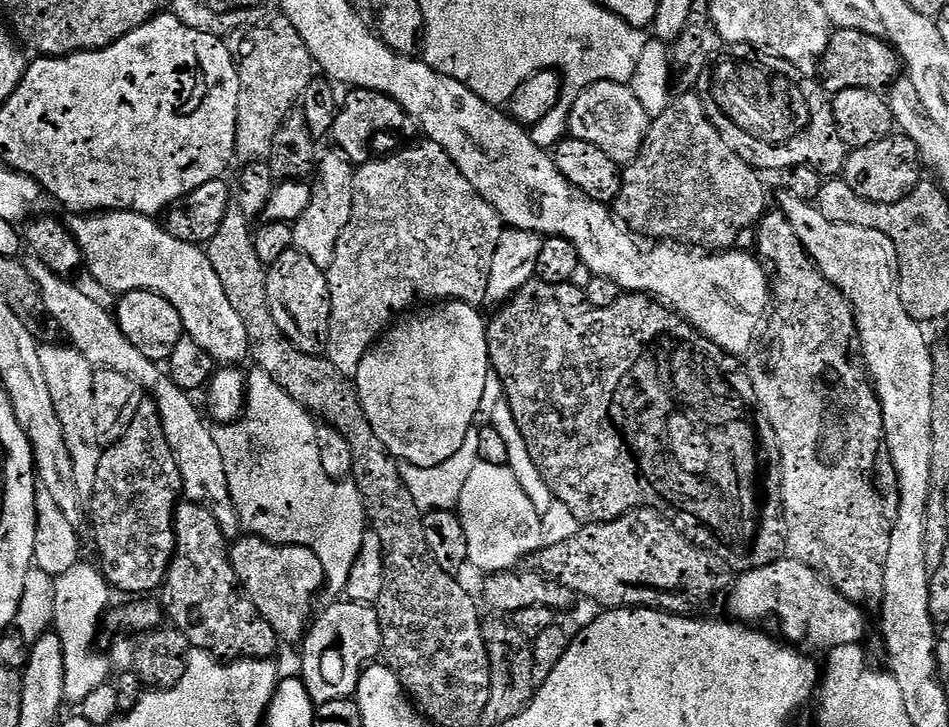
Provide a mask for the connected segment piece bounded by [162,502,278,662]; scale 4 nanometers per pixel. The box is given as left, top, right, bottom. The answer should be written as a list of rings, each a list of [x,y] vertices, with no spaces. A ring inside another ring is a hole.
[[[181,502],[176,505],[174,513],[174,533],[176,535],[176,551],[172,554],[172,563],[168,566],[168,572],[164,575],[163,585],[168,588],[172,588],[172,596],[168,596],[168,607],[162,610],[163,615],[172,620],[170,621],[171,627],[177,628],[180,633],[188,639],[189,645],[193,649],[206,652],[213,658],[219,658],[224,662],[235,662],[239,659],[242,660],[262,660],[265,658],[272,658],[272,655],[276,652],[276,644],[278,645],[278,637],[275,630],[270,626],[270,622],[263,620],[258,614],[258,610],[244,595],[239,584],[236,583],[236,575],[232,569],[232,562],[230,559],[229,549],[224,548],[226,543],[226,537],[223,532],[220,531],[218,522],[214,518],[214,514],[210,514],[210,510],[206,510],[201,504],[194,504],[191,502]]]

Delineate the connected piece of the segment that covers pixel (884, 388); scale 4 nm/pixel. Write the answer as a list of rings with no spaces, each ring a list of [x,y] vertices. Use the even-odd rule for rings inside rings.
[[[788,196],[784,200],[783,215],[787,216],[797,238],[804,244],[804,251],[812,258],[816,269],[825,276],[829,283],[840,293],[854,309],[855,322],[858,329],[858,343],[862,353],[863,363],[876,389],[876,396],[882,406],[884,415],[884,440],[890,464],[900,464],[900,471],[894,474],[895,483],[904,480],[904,472],[912,476],[912,468],[916,468],[916,452],[896,452],[896,448],[908,448],[908,440],[916,444],[916,440],[932,440],[932,365],[933,349],[928,348],[928,340],[924,337],[921,325],[915,318],[909,316],[902,306],[900,297],[900,273],[896,263],[894,240],[886,238],[879,227],[863,228],[853,224],[830,222],[821,214],[819,207],[803,204],[796,196]]]

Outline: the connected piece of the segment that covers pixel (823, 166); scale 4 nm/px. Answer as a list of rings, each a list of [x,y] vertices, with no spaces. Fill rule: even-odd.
[[[810,78],[810,106],[814,112],[814,124],[810,126],[808,132],[804,130],[804,132],[796,134],[796,142],[790,144],[788,148],[782,148],[782,150],[764,148],[728,124],[722,133],[726,134],[724,140],[726,146],[735,148],[738,158],[745,160],[750,167],[763,170],[765,173],[767,173],[766,171],[776,172],[779,168],[813,168],[814,171],[821,172],[824,178],[835,177],[837,174],[843,173],[844,159],[847,158],[849,149],[836,129],[836,119],[832,113],[829,97],[822,91],[821,85],[812,78]]]

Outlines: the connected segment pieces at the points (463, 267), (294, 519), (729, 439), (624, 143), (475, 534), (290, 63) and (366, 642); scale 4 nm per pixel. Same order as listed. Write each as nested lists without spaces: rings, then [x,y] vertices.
[[[424,142],[421,148],[408,148],[406,150],[404,148],[396,152],[395,155],[361,163],[355,169],[352,188],[353,208],[350,220],[346,223],[345,228],[340,232],[340,236],[336,240],[332,264],[326,269],[328,289],[330,290],[330,322],[328,323],[326,358],[336,367],[336,371],[341,374],[355,373],[356,367],[362,362],[364,355],[377,340],[381,339],[385,329],[401,314],[415,309],[419,305],[416,304],[419,300],[428,300],[424,302],[461,300],[463,304],[483,305],[487,294],[487,279],[490,278],[491,263],[494,259],[494,252],[498,249],[498,242],[502,233],[500,215],[476,193],[470,181],[456,169],[456,163],[438,145],[431,142]]]
[[[259,370],[249,371],[246,376],[246,403],[252,412],[242,412],[248,420],[240,432],[232,432],[232,444],[228,444],[228,461],[224,470],[228,475],[228,489],[238,514],[240,523],[251,535],[259,536],[278,544],[296,544],[296,532],[304,536],[304,545],[320,548],[322,560],[328,560],[324,569],[327,587],[343,589],[352,573],[352,563],[360,552],[366,536],[366,517],[360,492],[351,479],[339,482],[331,480],[323,472],[316,449],[316,429],[313,417],[304,407],[294,402],[278,385],[270,374]]]
[[[532,278],[527,284],[521,286],[520,289],[512,293],[510,299],[497,311],[497,316],[493,320],[487,321],[486,327],[488,330],[488,362],[491,371],[500,379],[500,387],[502,389],[503,399],[506,401],[508,408],[512,411],[514,422],[517,423],[517,428],[521,432],[522,438],[526,442],[526,450],[529,451],[530,458],[537,467],[541,478],[545,480],[546,486],[549,487],[554,500],[567,507],[581,525],[585,524],[605,524],[611,520],[616,520],[619,516],[624,516],[628,512],[633,512],[635,508],[650,508],[661,514],[668,512],[677,512],[680,516],[689,516],[695,520],[701,529],[706,530],[706,522],[708,528],[710,526],[718,526],[718,510],[726,508],[724,504],[730,502],[744,502],[744,504],[752,504],[752,474],[748,472],[748,466],[752,466],[750,456],[744,450],[744,428],[750,428],[750,418],[754,415],[756,408],[756,395],[754,394],[754,386],[750,382],[747,371],[738,365],[737,357],[723,352],[716,344],[711,344],[704,336],[701,336],[687,320],[679,318],[671,311],[668,311],[661,303],[655,302],[653,299],[647,298],[642,294],[624,294],[621,295],[621,300],[617,304],[612,304],[609,308],[591,308],[584,301],[584,296],[575,288],[575,283],[569,282],[566,284],[548,284],[545,280]]]
[[[603,80],[588,88],[579,89],[575,96],[576,101],[568,112],[571,139],[581,140],[586,146],[598,146],[598,150],[610,154],[616,164],[631,164],[648,136],[650,117],[629,85]]]
[[[477,462],[466,479],[458,505],[460,524],[464,527],[466,546],[468,547],[468,564],[481,568],[484,574],[507,572],[513,567],[515,560],[523,561],[534,552],[544,547],[542,542],[541,515],[536,512],[511,469],[500,464],[484,464]]]
[[[276,14],[272,24],[261,23],[243,33],[236,73],[240,89],[236,106],[235,159],[241,162],[267,161],[274,136],[283,126],[288,113],[301,103],[301,96],[314,80],[314,61],[306,42],[283,16]]]
[[[358,600],[330,605],[311,623],[300,650],[300,677],[316,706],[351,699],[364,668],[381,653],[381,626],[375,607]]]

